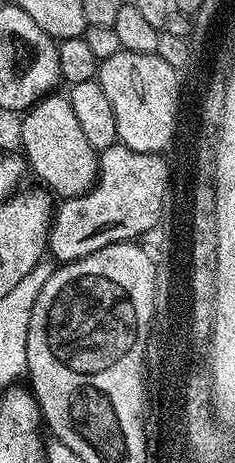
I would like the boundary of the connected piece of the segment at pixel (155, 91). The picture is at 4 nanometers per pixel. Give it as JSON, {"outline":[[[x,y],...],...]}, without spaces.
{"outline":[[[121,50],[99,63],[96,79],[100,82],[100,86],[104,86],[104,94],[108,94],[108,102],[112,102],[112,110],[116,110],[116,130],[121,143],[128,145],[137,152],[153,152],[155,154],[165,153],[171,147],[174,139],[175,120],[180,113],[180,102],[178,106],[178,76],[180,76],[179,69],[168,66],[168,62],[164,62],[164,58],[160,58],[157,54],[136,54],[135,52]]]}

